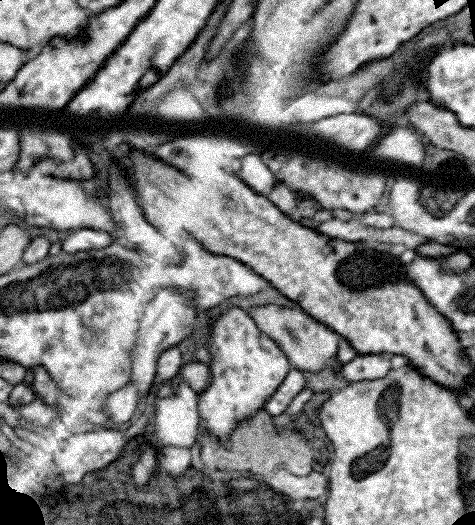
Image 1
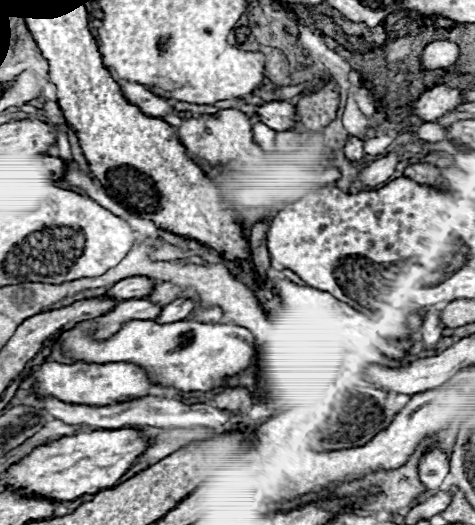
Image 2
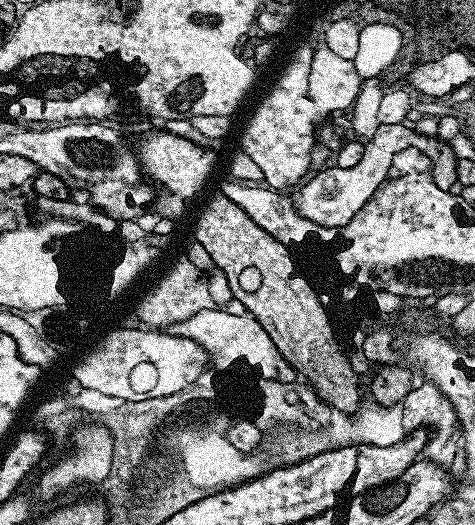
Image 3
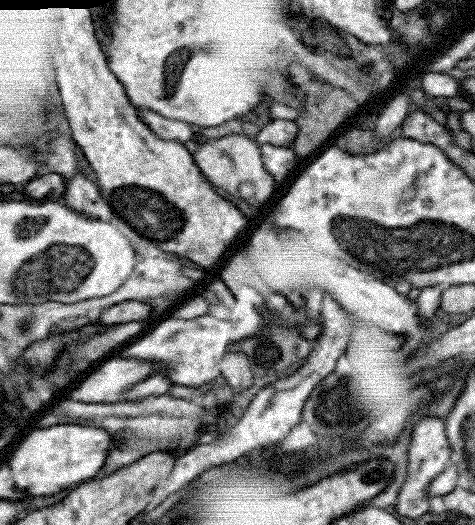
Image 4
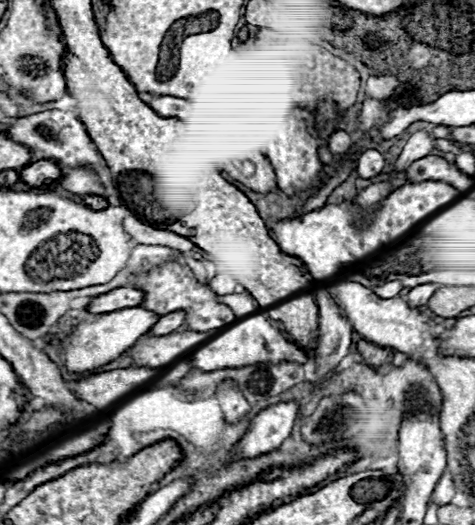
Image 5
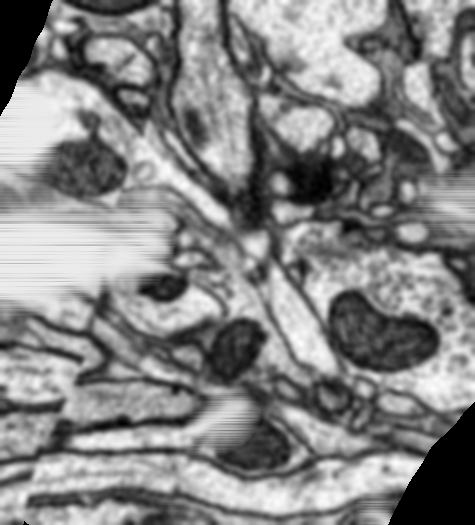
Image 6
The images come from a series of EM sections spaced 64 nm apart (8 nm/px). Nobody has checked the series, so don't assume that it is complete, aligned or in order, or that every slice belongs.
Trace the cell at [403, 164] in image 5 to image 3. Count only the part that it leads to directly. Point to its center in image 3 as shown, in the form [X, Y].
[393, 108]

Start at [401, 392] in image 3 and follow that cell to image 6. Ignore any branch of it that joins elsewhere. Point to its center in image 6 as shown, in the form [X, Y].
[330, 401]

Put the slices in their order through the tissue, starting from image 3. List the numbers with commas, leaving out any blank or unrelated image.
3, 1, 5, 4, 2, 6

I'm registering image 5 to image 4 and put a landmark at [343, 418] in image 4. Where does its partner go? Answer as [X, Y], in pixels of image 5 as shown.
[334, 432]

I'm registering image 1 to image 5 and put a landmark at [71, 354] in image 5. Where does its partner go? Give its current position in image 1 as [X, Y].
[403, 152]

